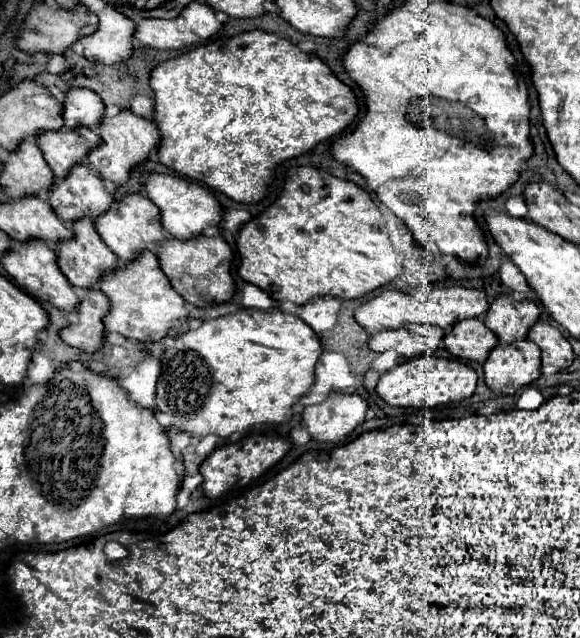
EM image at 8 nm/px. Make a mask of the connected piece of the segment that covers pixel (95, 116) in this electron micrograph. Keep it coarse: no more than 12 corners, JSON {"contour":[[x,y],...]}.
{"contour":[[68,88],[64,128],[94,126],[104,104],[88,88]]}

